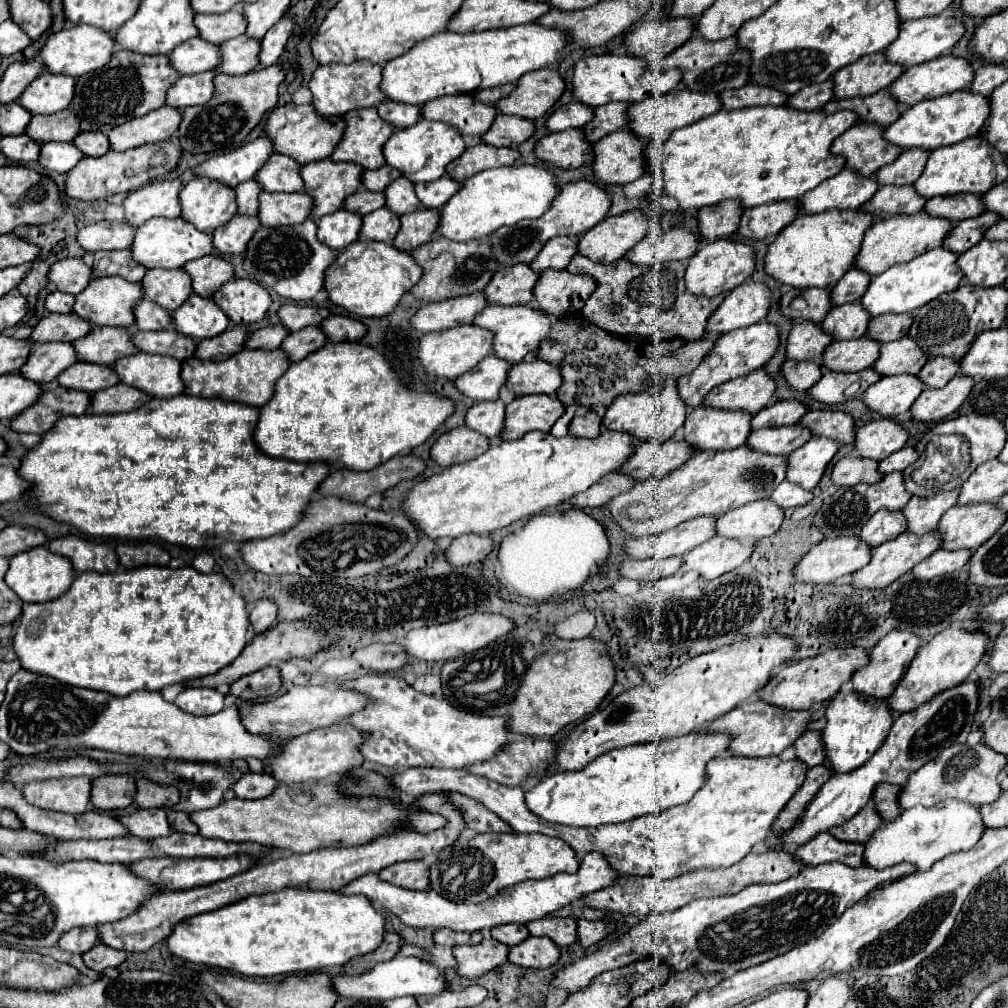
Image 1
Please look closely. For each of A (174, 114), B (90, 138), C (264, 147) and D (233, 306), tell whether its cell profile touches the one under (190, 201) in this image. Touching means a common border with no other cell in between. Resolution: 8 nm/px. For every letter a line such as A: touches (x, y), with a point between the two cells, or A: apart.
A: apart
B: apart
C: touches (215, 179)
D: apart

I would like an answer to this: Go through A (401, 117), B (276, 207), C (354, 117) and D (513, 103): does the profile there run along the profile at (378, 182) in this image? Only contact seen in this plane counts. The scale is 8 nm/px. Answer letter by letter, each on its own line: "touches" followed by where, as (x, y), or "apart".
A: apart
B: apart
C: touches (375, 168)
D: apart

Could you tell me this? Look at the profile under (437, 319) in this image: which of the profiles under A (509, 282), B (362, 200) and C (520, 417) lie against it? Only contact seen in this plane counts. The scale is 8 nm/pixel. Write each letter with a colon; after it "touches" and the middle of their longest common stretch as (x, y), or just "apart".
A: touches (485, 296)
B: apart
C: apart

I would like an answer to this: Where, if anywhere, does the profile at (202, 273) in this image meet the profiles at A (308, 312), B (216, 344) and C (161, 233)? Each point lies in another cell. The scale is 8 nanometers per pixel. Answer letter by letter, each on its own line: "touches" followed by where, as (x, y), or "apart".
A: apart
B: apart
C: touches (198, 258)

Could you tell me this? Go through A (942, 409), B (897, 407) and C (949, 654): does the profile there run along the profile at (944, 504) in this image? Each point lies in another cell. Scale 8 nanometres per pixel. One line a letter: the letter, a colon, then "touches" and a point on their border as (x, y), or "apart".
A: apart
B: apart
C: apart

